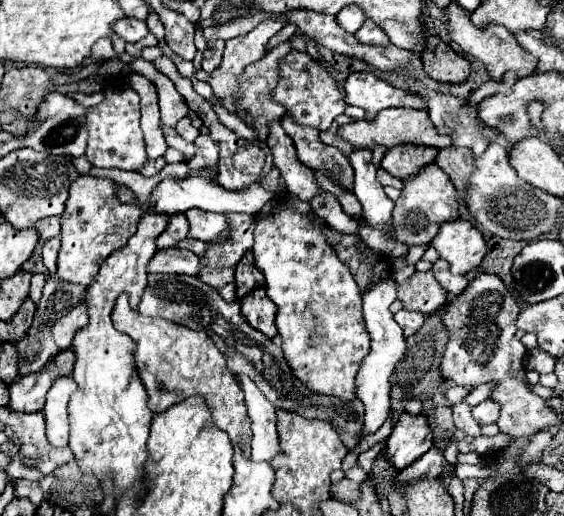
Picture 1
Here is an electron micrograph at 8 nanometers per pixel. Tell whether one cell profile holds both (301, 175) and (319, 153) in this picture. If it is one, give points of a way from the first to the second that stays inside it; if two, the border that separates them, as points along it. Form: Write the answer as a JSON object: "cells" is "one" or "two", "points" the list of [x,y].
{"cells":"two","points":[[280,121],[285,134],[290,136],[294,142],[298,159],[305,166],[315,171]]}

